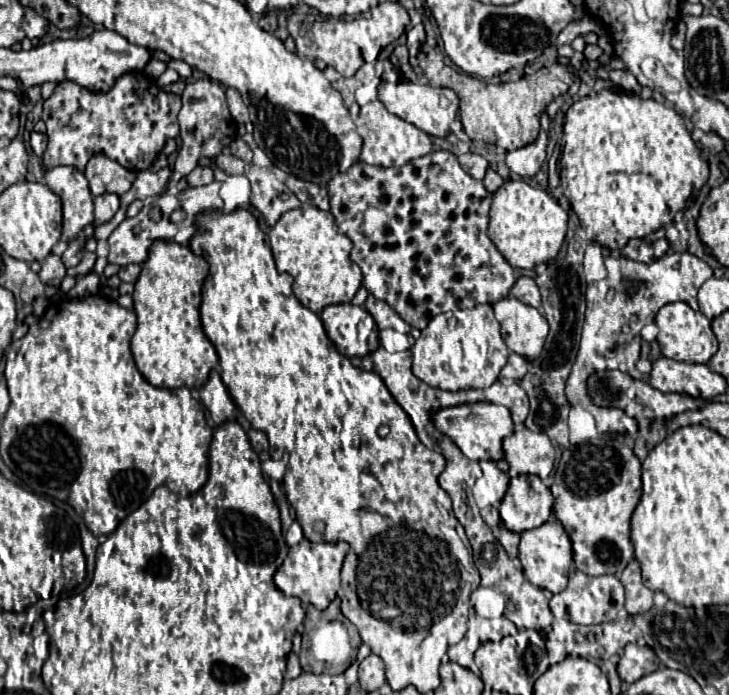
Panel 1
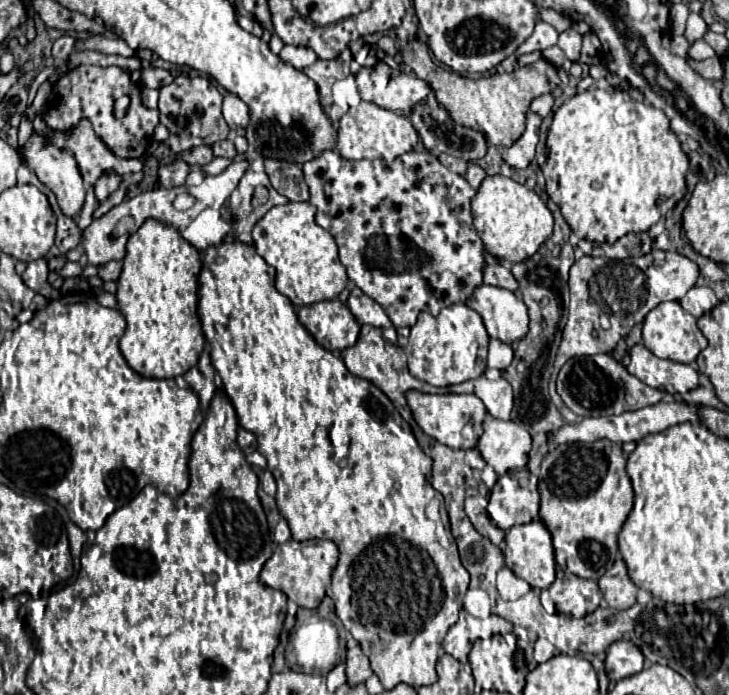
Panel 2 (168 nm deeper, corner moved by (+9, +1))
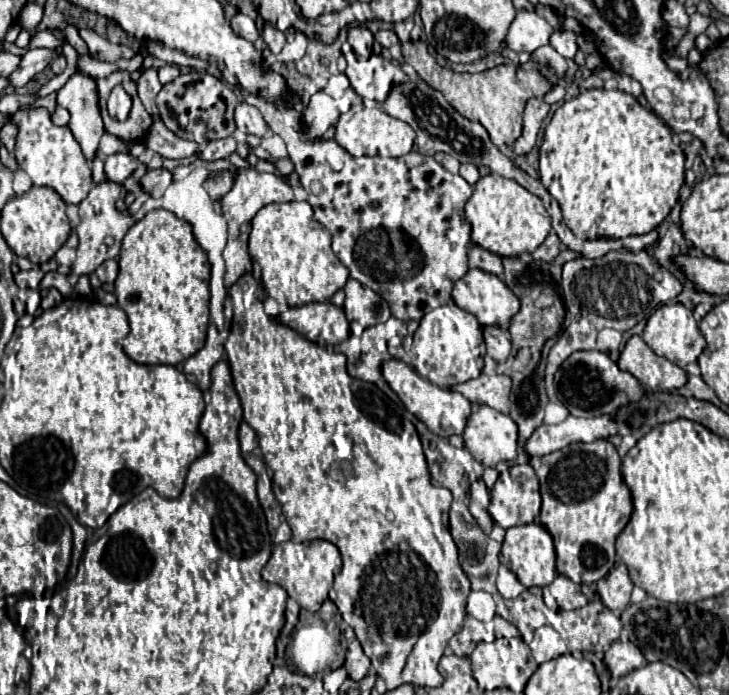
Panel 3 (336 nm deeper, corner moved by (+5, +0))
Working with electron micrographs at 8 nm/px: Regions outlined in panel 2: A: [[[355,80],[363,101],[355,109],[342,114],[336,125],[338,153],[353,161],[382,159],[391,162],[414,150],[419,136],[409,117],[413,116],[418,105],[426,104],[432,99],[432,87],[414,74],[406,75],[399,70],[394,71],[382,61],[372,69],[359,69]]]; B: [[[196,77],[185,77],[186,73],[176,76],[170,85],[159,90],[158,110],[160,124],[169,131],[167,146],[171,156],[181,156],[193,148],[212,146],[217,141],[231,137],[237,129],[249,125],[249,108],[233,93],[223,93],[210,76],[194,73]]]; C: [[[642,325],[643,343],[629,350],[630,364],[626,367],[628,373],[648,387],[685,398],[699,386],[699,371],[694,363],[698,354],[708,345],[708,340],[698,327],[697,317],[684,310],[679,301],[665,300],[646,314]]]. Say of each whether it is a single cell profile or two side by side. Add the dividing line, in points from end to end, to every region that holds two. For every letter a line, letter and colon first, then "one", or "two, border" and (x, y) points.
A: two, border (363, 101), (374, 102), (383, 108), (394, 110), (408, 118)
B: two, border (223, 93), (221, 112), (230, 133)
C: two, border (642, 344), (661, 358), (693, 365)

